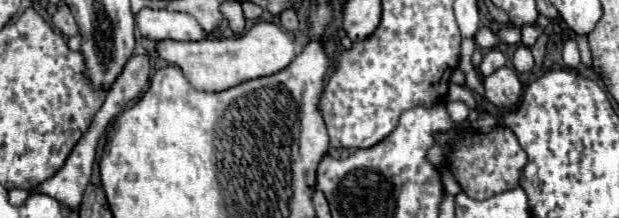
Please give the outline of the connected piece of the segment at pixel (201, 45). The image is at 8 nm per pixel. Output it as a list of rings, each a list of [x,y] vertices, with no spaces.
[[[257,22],[249,32],[237,38],[213,38],[213,40],[197,40],[197,42],[175,42],[175,40],[163,40],[157,46],[157,54],[177,64],[187,82],[201,92],[223,92],[227,88],[233,88],[241,82],[271,76],[291,64],[295,58],[295,46],[293,38],[281,30],[281,26],[273,22]]]

